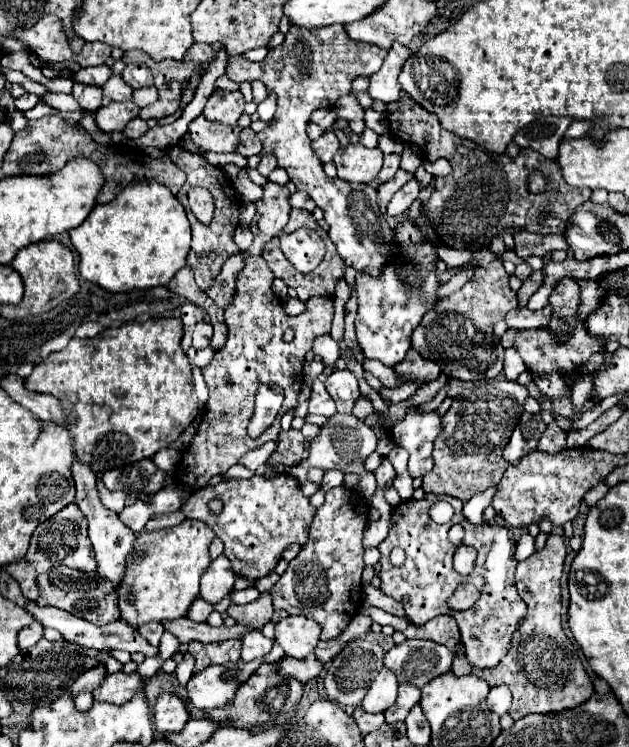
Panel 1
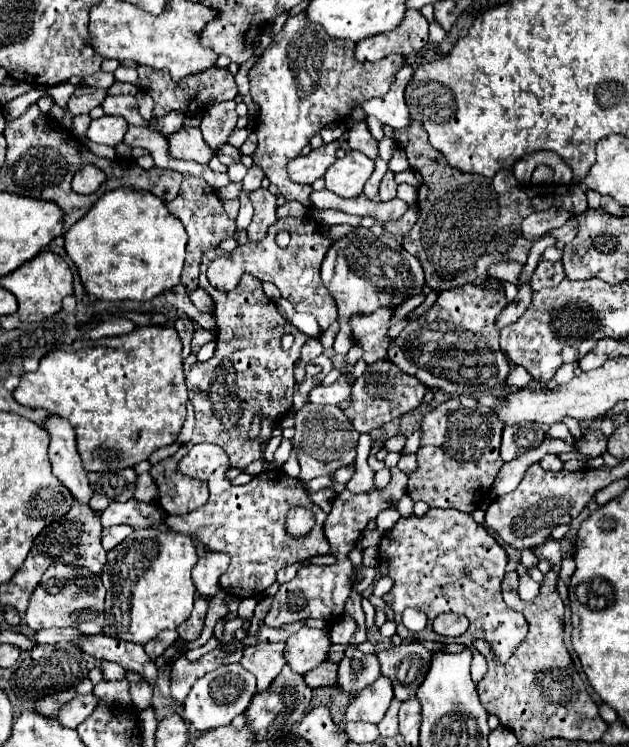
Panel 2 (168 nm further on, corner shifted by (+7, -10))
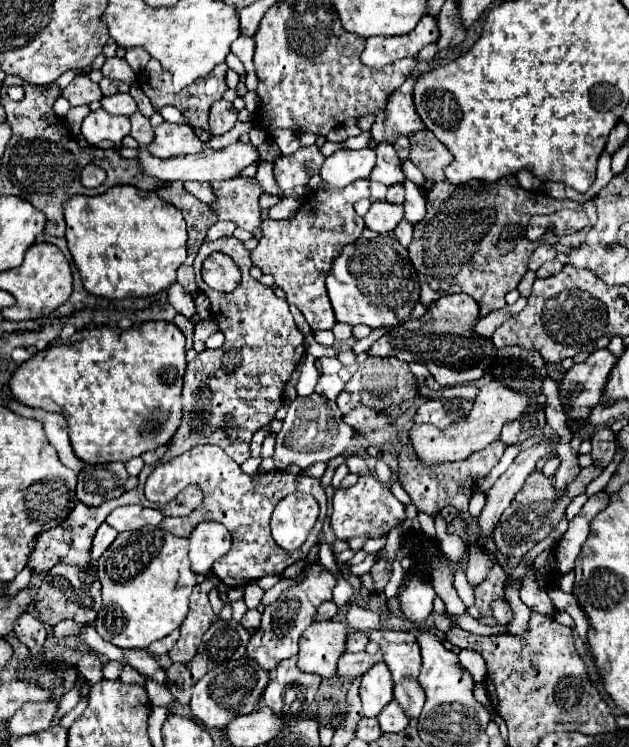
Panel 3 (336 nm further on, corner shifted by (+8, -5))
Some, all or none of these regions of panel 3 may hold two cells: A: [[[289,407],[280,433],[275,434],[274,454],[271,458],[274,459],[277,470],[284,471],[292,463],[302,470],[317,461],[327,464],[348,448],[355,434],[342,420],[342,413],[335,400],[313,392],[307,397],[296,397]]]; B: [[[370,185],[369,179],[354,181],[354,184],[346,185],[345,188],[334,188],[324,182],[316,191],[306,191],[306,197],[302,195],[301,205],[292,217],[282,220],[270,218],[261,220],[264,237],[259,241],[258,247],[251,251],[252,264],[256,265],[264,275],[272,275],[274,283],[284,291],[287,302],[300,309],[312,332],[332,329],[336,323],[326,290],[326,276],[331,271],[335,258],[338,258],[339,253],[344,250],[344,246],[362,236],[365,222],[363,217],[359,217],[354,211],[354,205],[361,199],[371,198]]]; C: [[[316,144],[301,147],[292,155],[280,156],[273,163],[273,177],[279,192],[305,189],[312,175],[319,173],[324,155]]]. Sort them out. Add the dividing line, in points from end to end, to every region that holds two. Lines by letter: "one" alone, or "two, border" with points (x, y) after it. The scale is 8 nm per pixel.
A: one
B: one
C: one

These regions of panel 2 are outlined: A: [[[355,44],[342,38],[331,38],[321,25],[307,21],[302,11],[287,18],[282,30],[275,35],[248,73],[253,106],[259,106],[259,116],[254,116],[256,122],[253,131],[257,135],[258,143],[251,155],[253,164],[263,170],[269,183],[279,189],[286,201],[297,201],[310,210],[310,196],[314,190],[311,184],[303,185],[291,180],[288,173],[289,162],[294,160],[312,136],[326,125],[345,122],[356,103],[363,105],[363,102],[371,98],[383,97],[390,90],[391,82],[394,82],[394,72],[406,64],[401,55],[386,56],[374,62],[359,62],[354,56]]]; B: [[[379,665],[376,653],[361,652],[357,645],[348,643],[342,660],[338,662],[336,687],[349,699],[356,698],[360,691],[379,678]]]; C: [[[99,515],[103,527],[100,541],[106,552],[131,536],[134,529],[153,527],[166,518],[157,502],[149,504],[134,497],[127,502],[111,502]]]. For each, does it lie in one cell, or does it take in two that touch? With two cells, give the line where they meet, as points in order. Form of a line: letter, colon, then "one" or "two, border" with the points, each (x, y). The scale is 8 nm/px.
A: one
B: one
C: two, border (103, 527), (127, 523), (134, 528)

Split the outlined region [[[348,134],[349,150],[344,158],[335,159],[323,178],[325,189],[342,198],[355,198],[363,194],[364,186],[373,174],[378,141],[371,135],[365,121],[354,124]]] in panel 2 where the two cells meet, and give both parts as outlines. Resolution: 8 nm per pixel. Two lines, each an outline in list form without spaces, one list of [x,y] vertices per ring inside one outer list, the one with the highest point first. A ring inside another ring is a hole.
[[[365,121],[354,124],[354,126],[348,130],[348,134],[349,138],[347,138],[346,141],[347,144],[349,144],[349,149],[366,154],[367,157],[372,159],[378,157],[378,141],[371,135],[371,131]]]
[[[349,149],[344,158],[335,159],[335,162],[327,168],[323,175],[325,189],[342,198],[361,196],[373,170],[374,159]]]

